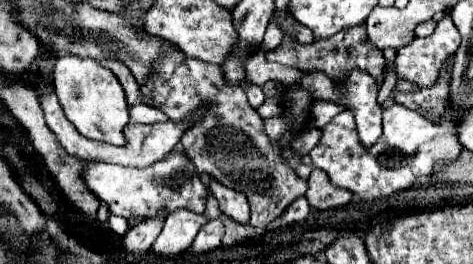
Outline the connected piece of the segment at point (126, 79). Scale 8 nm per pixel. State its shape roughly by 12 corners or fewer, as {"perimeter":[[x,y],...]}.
{"perimeter":[[100,60],[116,74],[128,104],[138,102],[138,82],[122,62]]}

